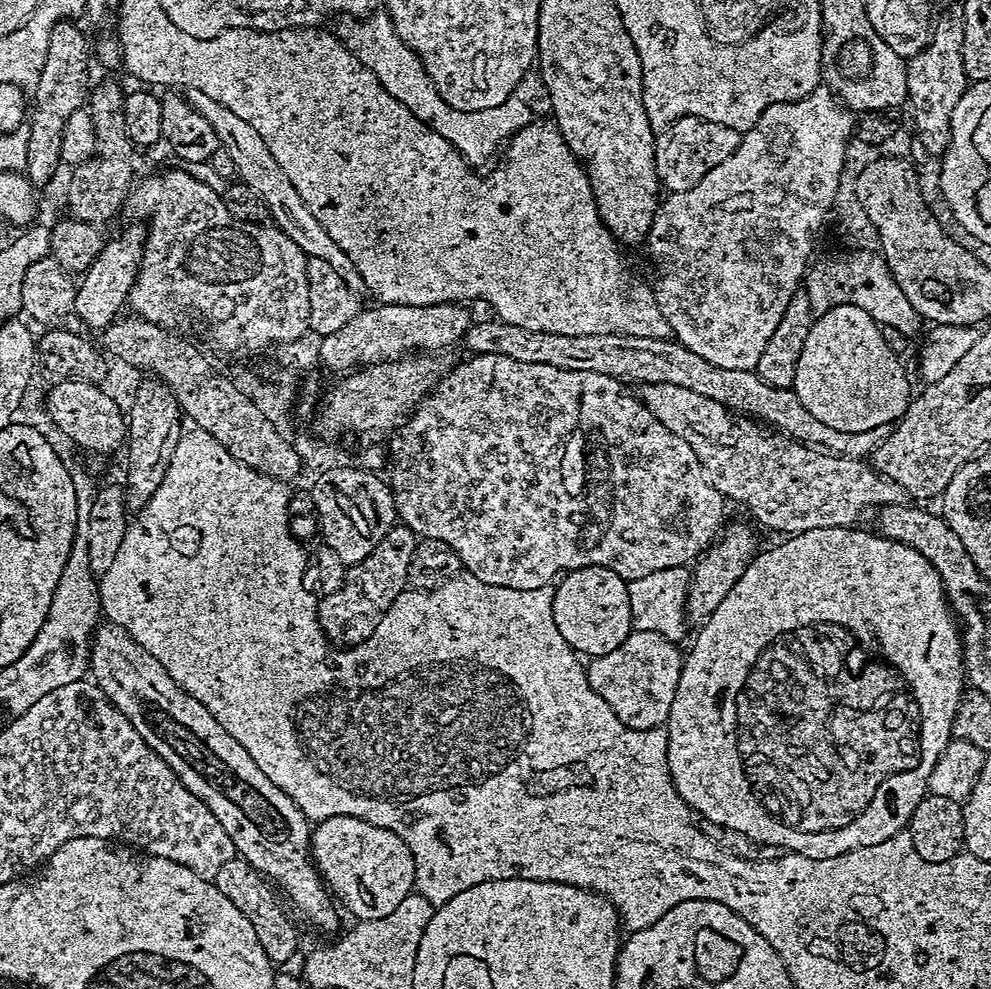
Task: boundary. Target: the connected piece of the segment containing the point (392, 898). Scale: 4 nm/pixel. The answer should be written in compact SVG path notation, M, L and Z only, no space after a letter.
M335 816L331 821L319 821L311 829L311 857L324 886L341 905L344 903L356 915L357 921L377 920L386 918L386 914L394 914L402 898L413 895L416 886L416 859L410 846L406 846L398 834L365 820L356 820L353 816Z

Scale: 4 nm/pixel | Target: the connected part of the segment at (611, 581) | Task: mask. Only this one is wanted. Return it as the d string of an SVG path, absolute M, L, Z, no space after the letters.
M610 569L569 571L553 591L552 613L562 638L579 655L588 658L612 653L633 631L628 582Z

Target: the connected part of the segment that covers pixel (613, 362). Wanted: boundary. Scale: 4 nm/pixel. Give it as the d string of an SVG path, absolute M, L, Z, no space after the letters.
M499 318L484 320L481 324L473 323L462 339L463 346L469 348L472 356L485 356L494 354L502 358L514 358L514 362L526 362L538 366L558 366L558 370L590 370L594 374L606 374L615 380L622 380L632 386L641 384L665 384L666 386L682 386L682 390L692 390L694 394L702 394L702 398L710 398L718 404L722 404L727 410L739 414L748 414L751 419L768 422L772 426L786 432L791 441L808 447L819 448L834 455L843 456L848 452L848 432L834 430L824 422L806 410L797 398L793 389L772 387L762 382L759 375L748 369L726 370L724 367L716 367L706 358L700 358L697 354L676 342L675 339L654 340L644 337L630 336L591 336L588 339L572 339L566 336L546 336L539 332L527 332L513 324L506 324Z

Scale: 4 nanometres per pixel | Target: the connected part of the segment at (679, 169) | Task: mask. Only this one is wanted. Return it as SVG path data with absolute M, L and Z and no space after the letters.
M682 118L672 129L663 137L662 143L656 150L656 172L660 175L660 183L669 193L689 192L691 188L706 180L711 174L719 170L722 165L728 162L740 146L742 139L741 133L726 126L715 124L709 120L699 120L698 118Z

